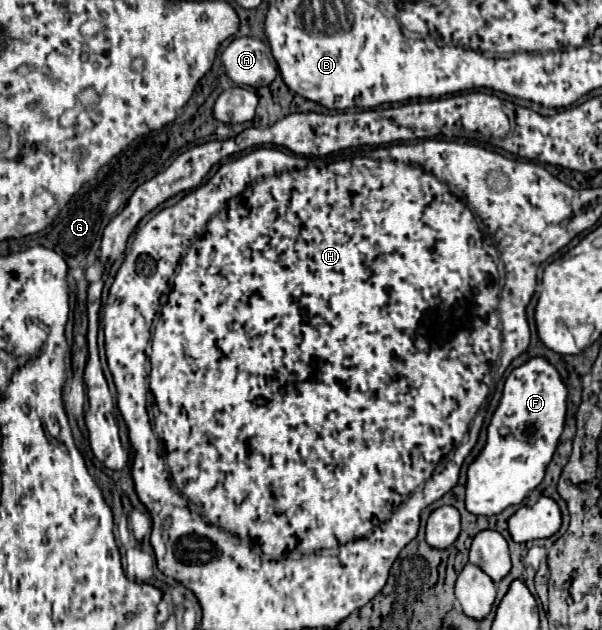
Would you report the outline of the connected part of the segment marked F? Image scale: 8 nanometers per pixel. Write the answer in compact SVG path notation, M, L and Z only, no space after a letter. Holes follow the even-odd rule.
M534 356L510 372L500 404L488 426L488 440L468 466L466 508L472 514L492 516L512 504L520 504L526 494L542 482L564 428L566 396L568 390L558 370L542 356ZM528 424L536 428L534 444L528 444L524 436Z

